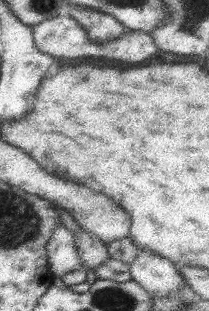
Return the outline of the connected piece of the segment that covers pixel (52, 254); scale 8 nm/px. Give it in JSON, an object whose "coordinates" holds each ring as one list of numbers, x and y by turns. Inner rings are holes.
{"coordinates":[[59,222,49,237,46,248,47,264,55,278,63,278,74,270,87,269,79,258,74,245,74,236]]}

